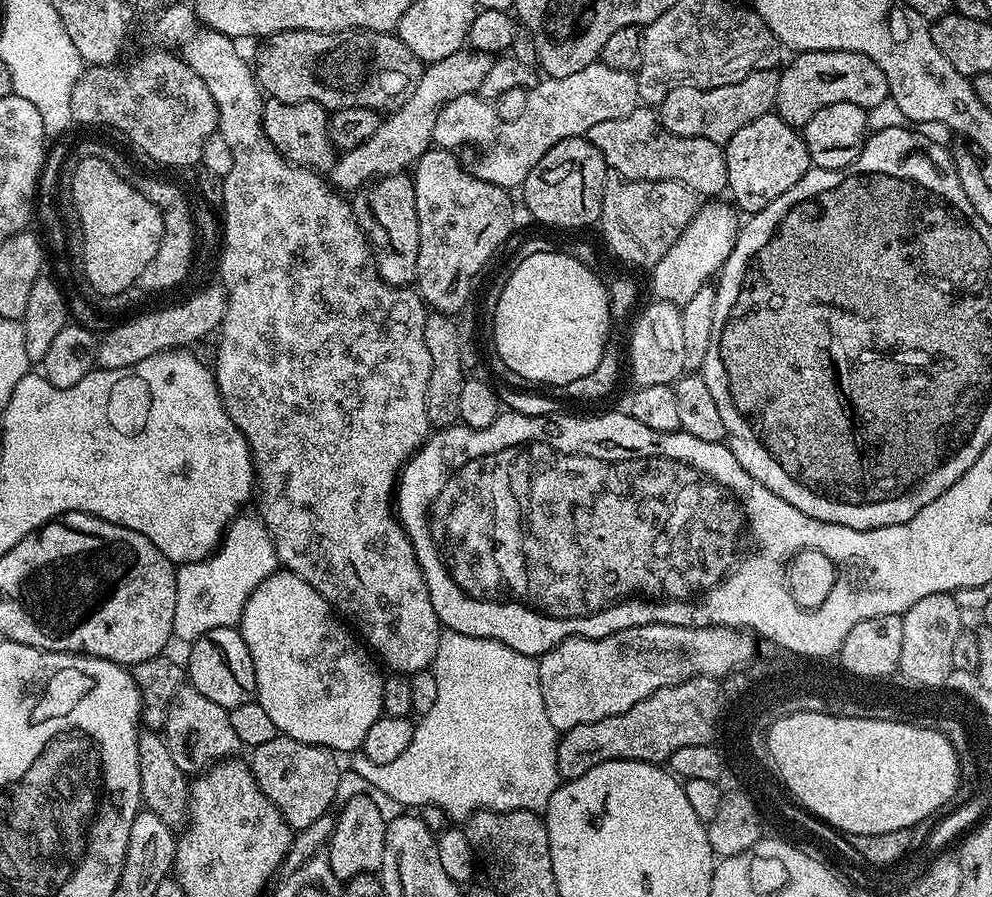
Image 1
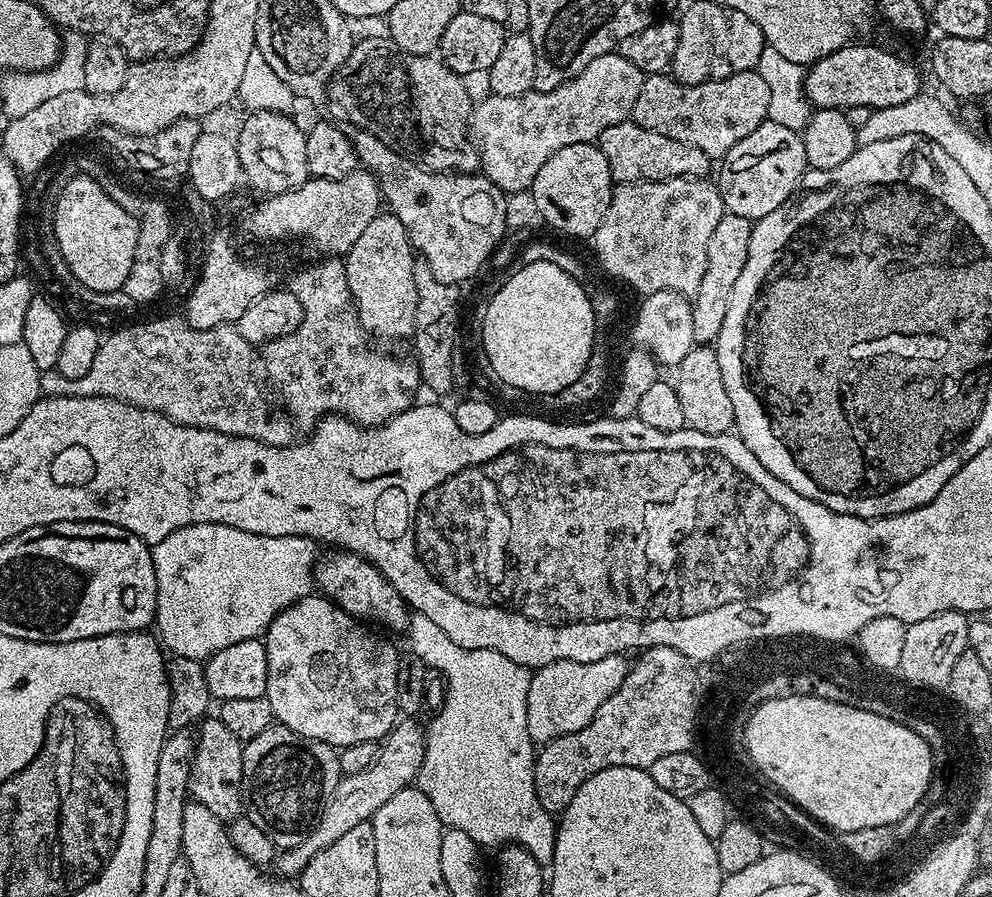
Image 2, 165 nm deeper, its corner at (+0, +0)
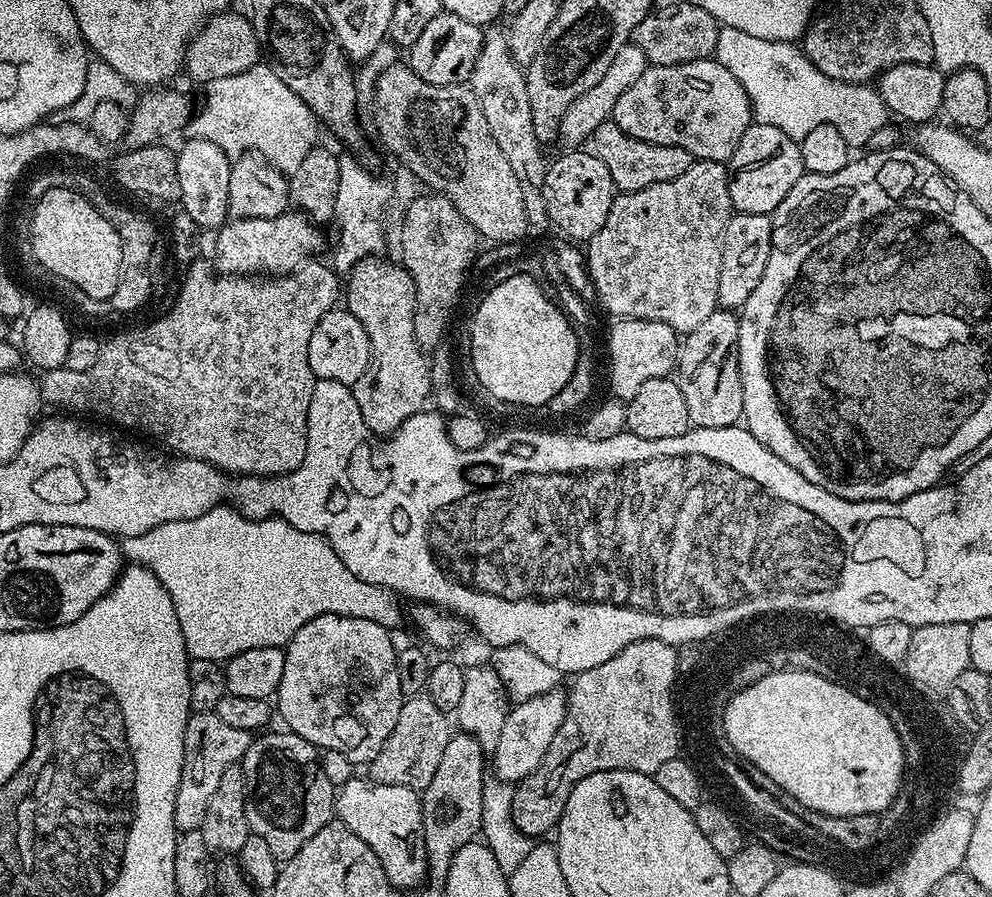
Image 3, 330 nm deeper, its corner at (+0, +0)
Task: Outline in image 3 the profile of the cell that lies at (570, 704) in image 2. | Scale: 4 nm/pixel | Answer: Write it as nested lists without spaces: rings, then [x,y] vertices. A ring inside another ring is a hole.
[[[560,690],[538,694],[538,698],[522,700],[509,707],[506,722],[502,722],[502,734],[498,734],[494,749],[496,772],[500,775],[497,777],[501,781],[519,782],[535,770],[542,762],[546,750],[550,750],[550,742],[554,742],[554,734],[558,734],[558,726],[562,726],[567,709],[567,695]]]

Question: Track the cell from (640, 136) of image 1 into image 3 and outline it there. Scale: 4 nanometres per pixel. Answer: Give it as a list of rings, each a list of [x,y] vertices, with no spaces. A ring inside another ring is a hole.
[[[607,120],[594,130],[590,141],[590,151],[598,158],[598,162],[606,165],[610,170],[613,189],[617,193],[642,190],[654,182],[670,182],[673,178],[679,178],[686,174],[694,163],[694,157],[682,146],[658,146],[650,142],[642,142],[638,138],[630,138],[614,121]]]

